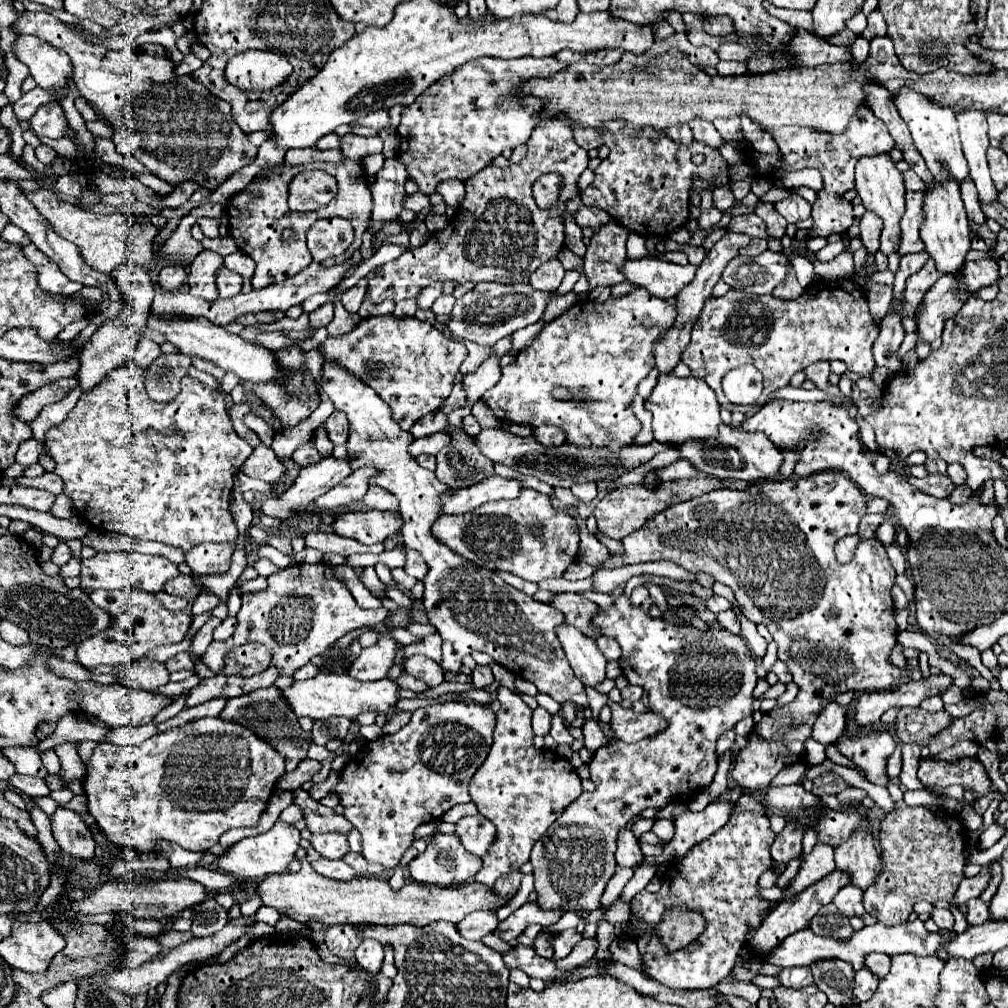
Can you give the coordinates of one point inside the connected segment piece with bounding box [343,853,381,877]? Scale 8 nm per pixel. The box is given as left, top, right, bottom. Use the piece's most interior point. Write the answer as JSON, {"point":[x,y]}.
{"point":[355,860]}

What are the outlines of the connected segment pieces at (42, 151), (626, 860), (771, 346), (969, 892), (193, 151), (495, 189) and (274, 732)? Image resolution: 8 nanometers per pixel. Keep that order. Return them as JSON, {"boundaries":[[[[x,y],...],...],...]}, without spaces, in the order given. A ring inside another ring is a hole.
{"boundaries":[[[[41,143],[37,149],[35,149],[35,155],[37,155],[37,159],[41,161],[41,163],[47,163],[47,165],[51,165],[53,163],[53,159],[55,159],[55,151],[49,147],[49,145],[45,145],[45,143]]],[[[627,827],[619,831],[615,861],[617,861],[617,865],[621,865],[621,867],[633,867],[633,869],[643,861],[643,853],[639,851],[637,839],[635,839],[633,831],[627,829]]],[[[851,279],[815,281],[811,291],[805,291],[793,301],[781,301],[771,295],[749,295],[731,289],[719,299],[711,297],[703,307],[701,321],[693,327],[689,345],[682,353],[682,361],[695,377],[703,379],[717,393],[723,409],[747,413],[751,407],[763,405],[777,389],[787,387],[795,373],[817,361],[839,359],[849,371],[869,377],[875,369],[873,343],[877,335],[879,327],[873,323],[869,313],[865,289]],[[745,363],[755,365],[763,373],[765,387],[759,403],[741,407],[727,401],[721,381],[731,369]]],[[[983,867],[981,873],[971,879],[963,879],[959,889],[955,891],[955,897],[953,897],[955,907],[959,907],[961,903],[967,903],[973,897],[979,897],[981,891],[987,887],[987,883],[989,883],[989,867]]],[[[19,13],[17,21],[11,25],[17,35],[35,35],[49,45],[65,51],[73,63],[73,81],[81,93],[113,127],[113,143],[121,155],[133,157],[143,163],[153,175],[159,179],[177,185],[185,179],[195,179],[205,185],[207,189],[217,189],[231,173],[239,171],[241,167],[249,165],[257,155],[257,147],[249,143],[247,135],[233,123],[229,103],[221,101],[219,97],[211,95],[201,83],[195,83],[191,77],[183,79],[175,75],[175,67],[169,57],[149,57],[145,53],[129,53],[129,51],[111,51],[95,43],[87,43],[79,39],[73,31],[69,31],[57,17],[51,13]]],[[[541,123],[533,129],[527,141],[527,155],[519,165],[499,169],[489,165],[477,175],[465,181],[467,195],[455,213],[453,231],[449,225],[437,231],[417,249],[405,251],[391,263],[385,263],[381,275],[369,281],[369,297],[373,303],[381,303],[385,297],[395,303],[415,297],[423,287],[433,281],[453,279],[463,281],[497,281],[497,283],[527,283],[529,275],[559,255],[565,243],[563,213],[567,201],[577,197],[579,175],[587,169],[589,157],[583,147],[573,139],[573,127],[569,123]],[[559,131],[559,133],[553,133]],[[545,173],[563,175],[563,189],[555,209],[543,211],[535,205],[531,185]]],[[[271,685],[267,689],[255,689],[255,691],[247,693],[247,695],[241,695],[241,697],[227,699],[227,705],[221,711],[219,719],[239,723],[239,725],[247,727],[249,731],[253,731],[267,745],[271,745],[279,755],[283,755],[287,773],[295,771],[295,767],[307,757],[307,749],[313,745],[311,733],[309,731],[305,733],[301,729],[295,711],[289,707],[287,699],[281,695],[281,689],[275,687],[275,685]]]]}

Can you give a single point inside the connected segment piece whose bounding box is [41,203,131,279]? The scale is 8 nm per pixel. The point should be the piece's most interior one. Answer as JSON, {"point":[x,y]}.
{"point":[101,239]}

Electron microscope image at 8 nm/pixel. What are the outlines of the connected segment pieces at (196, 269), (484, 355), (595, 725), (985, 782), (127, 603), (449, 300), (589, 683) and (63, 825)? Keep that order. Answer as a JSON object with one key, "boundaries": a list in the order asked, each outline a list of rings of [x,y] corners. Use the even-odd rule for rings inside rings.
{"boundaries":[[[[201,251],[189,267],[187,285],[191,295],[201,299],[217,299],[217,275],[225,267],[225,261],[219,253]]],[[[458,341],[462,343],[468,350],[468,356],[459,369],[462,377],[464,378],[469,373],[476,371],[482,362],[484,362],[491,355],[493,350],[492,347],[480,346],[470,341]]],[[[591,717],[591,719],[587,719],[587,721],[585,721],[585,725],[583,725],[583,739],[585,739],[585,747],[587,747],[591,753],[593,753],[593,751],[597,751],[597,747],[601,747],[601,745],[605,745],[605,743],[607,743],[607,737],[603,735],[603,731],[601,731],[599,723],[601,723],[601,719]]],[[[959,757],[955,763],[939,761],[939,759],[923,759],[919,763],[919,779],[927,785],[949,787],[961,785],[963,789],[971,789],[975,793],[975,801],[991,793],[991,779],[977,757]]],[[[93,591],[89,597],[97,607],[109,613],[111,625],[99,635],[85,639],[77,647],[77,661],[87,669],[101,665],[123,665],[143,659],[155,647],[179,643],[191,627],[189,613],[165,609],[159,601],[153,599],[151,593],[145,591]]],[[[443,295],[443,297],[439,297],[435,303],[433,303],[433,311],[437,313],[437,315],[447,315],[451,309],[453,309],[453,303],[455,303],[455,297],[453,295]]],[[[561,625],[557,629],[557,635],[561,639],[563,651],[575,671],[575,675],[581,679],[585,687],[597,687],[605,681],[605,657],[601,651],[597,651],[597,645],[593,639],[585,637],[581,631],[577,631],[571,625]]],[[[57,807],[57,811],[51,815],[51,831],[53,831],[53,839],[69,855],[93,859],[93,851],[95,851],[93,835],[75,811]]]]}

